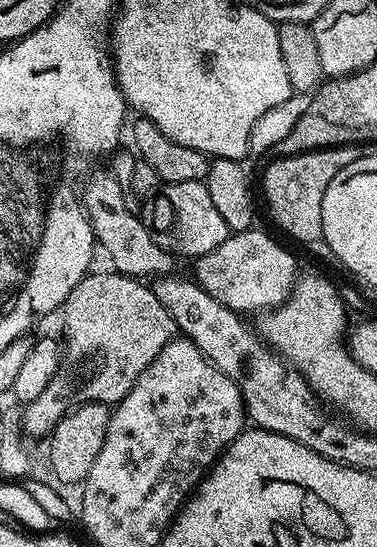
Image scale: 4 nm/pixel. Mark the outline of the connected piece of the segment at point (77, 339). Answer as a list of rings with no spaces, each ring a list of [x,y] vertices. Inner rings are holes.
[[[106,270],[107,272],[95,272],[84,276],[77,286],[69,294],[69,298],[63,303],[61,315],[63,315],[63,332],[67,335],[67,344],[62,345],[61,359],[57,374],[29,402],[23,409],[22,431],[31,436],[50,437],[51,431],[65,418],[74,408],[80,408],[83,404],[105,404],[114,406],[133,390],[137,378],[161,354],[161,350],[170,340],[176,339],[177,329],[169,310],[157,302],[157,294],[154,287],[147,288],[142,279],[134,276],[122,276],[120,272]]]

